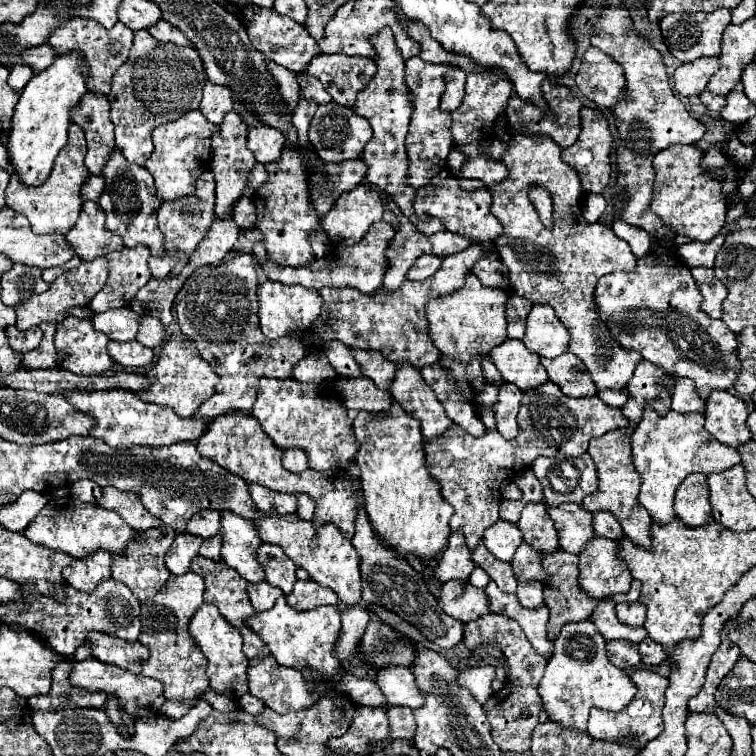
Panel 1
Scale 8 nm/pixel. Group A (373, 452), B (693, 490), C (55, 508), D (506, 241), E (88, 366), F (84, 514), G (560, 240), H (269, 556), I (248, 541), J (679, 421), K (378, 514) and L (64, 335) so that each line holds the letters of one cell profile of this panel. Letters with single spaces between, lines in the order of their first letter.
A K
B
C F
D G
E L
H
I
J

